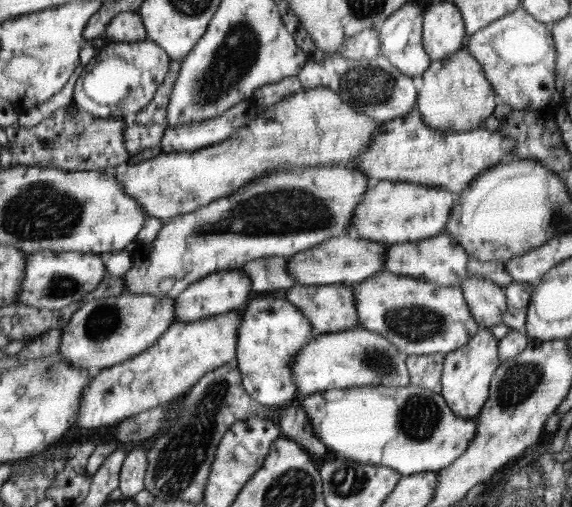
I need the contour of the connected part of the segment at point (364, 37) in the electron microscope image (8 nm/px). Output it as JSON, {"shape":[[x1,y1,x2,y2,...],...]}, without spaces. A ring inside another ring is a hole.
{"shape":[[369,28,354,34,354,36,349,36,343,40,338,55,350,60,372,59,381,56,378,35,377,28]]}

